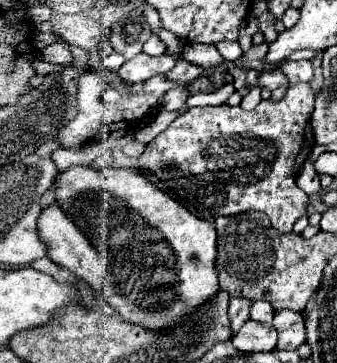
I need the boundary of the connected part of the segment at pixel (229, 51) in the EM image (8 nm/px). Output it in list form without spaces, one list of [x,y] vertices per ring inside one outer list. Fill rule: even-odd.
[[[217,42],[215,44],[215,48],[219,50],[219,54],[225,58],[225,60],[239,60],[241,56],[243,56],[243,50],[241,50],[241,46],[239,46],[239,42]]]

